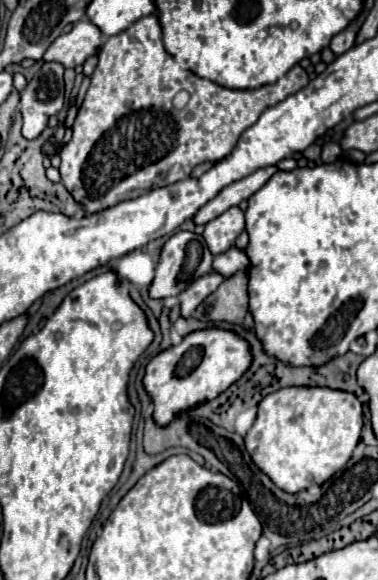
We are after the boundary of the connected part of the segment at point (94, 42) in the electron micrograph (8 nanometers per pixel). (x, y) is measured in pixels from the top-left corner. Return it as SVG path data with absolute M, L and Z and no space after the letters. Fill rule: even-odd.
M86 17L80 19L70 33L62 33L44 53L44 61L56 61L64 67L78 67L90 55L98 53L102 45L102 33Z

